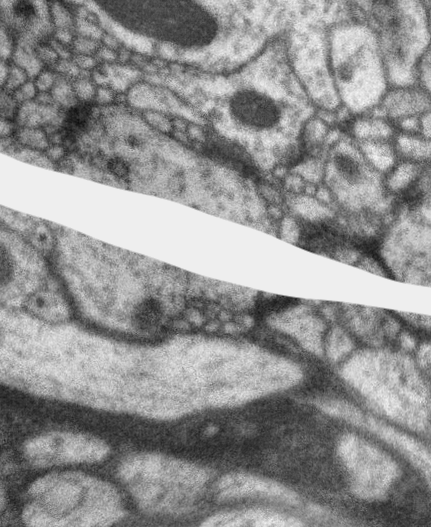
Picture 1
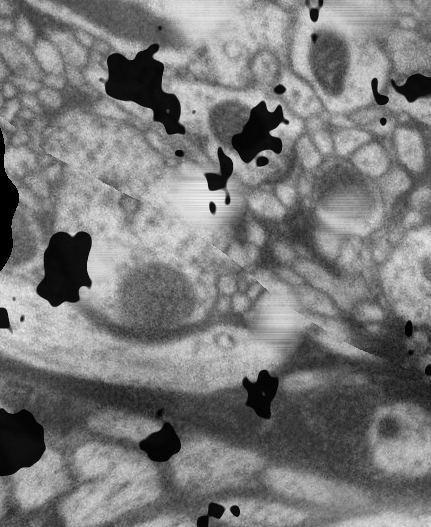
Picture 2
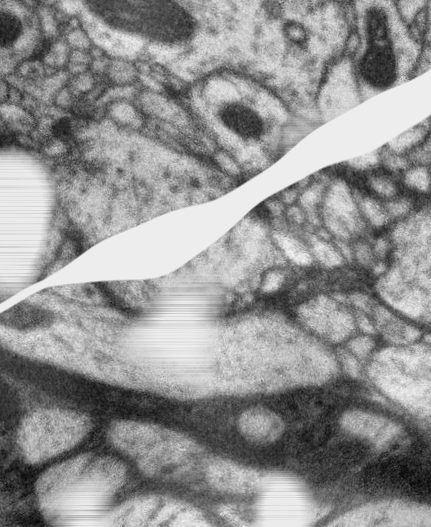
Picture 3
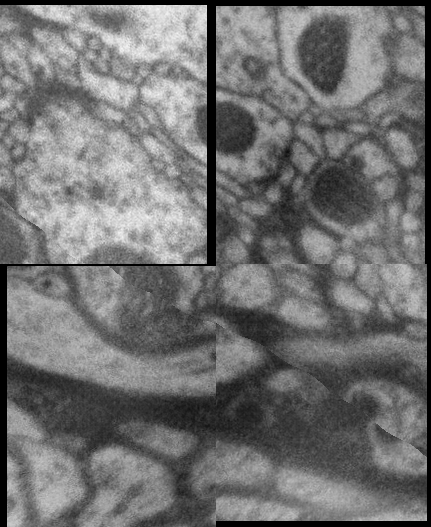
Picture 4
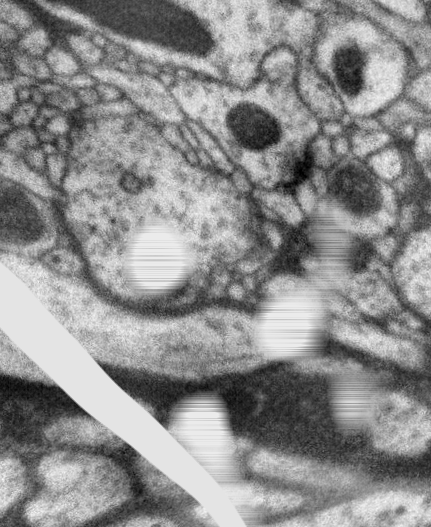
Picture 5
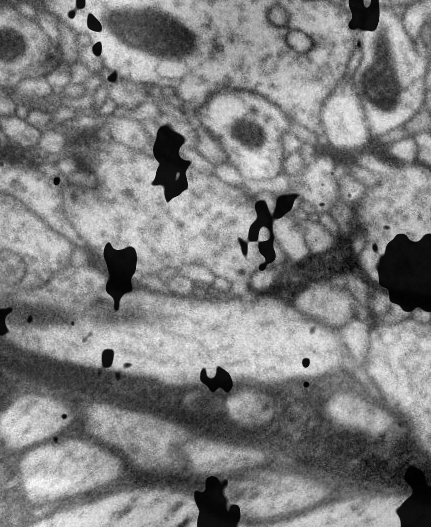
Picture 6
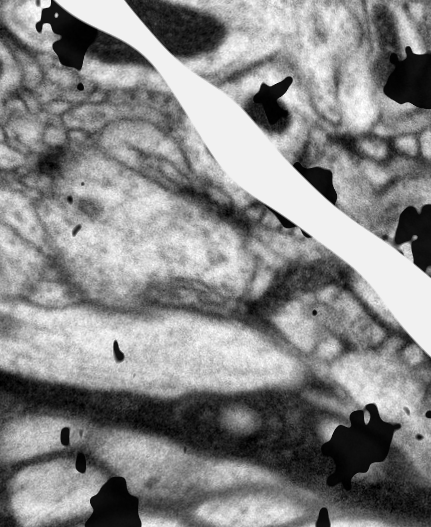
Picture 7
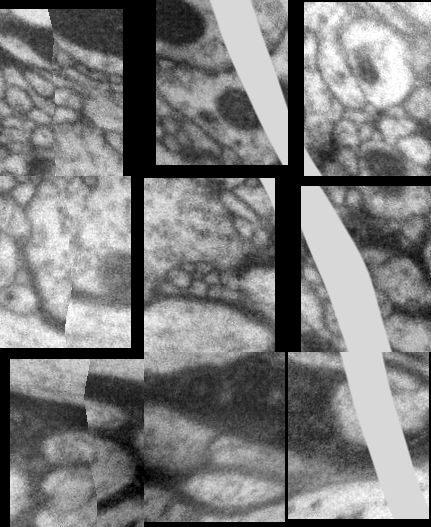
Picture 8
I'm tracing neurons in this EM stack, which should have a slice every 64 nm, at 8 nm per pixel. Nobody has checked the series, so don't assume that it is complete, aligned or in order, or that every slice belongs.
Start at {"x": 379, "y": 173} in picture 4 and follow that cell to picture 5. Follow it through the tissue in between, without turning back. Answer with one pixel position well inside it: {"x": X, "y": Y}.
{"x": 388, "y": 165}

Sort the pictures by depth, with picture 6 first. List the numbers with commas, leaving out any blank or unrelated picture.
6, 3, 7, 1, 8, 5, 2, 4

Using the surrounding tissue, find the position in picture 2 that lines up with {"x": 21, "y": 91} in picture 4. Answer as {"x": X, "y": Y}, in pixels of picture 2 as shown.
{"x": 33, "y": 89}

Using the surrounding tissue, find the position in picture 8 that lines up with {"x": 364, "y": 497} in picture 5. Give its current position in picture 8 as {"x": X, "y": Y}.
{"x": 333, "y": 489}

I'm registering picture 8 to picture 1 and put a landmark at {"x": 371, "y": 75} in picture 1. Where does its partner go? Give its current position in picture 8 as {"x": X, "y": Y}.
{"x": 391, "y": 78}

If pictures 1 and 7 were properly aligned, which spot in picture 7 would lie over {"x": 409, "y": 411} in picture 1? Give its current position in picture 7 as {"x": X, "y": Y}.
{"x": 394, "y": 405}

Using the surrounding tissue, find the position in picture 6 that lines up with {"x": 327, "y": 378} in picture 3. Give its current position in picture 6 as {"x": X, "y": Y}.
{"x": 321, "y": 366}

